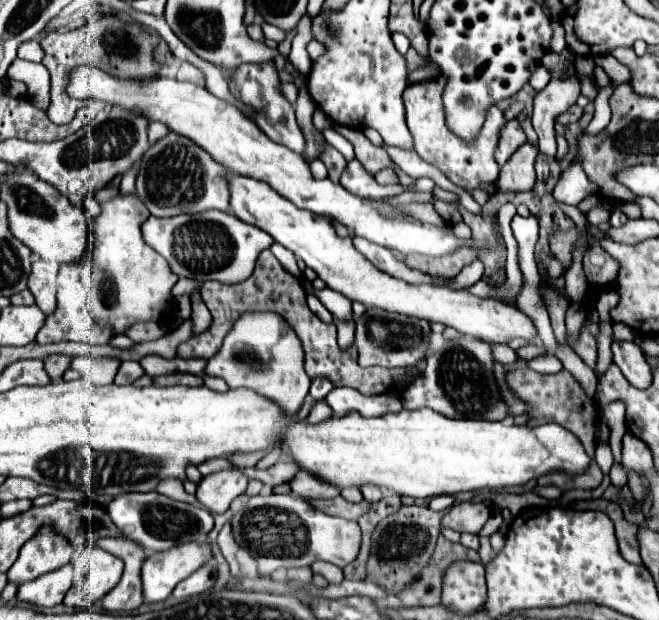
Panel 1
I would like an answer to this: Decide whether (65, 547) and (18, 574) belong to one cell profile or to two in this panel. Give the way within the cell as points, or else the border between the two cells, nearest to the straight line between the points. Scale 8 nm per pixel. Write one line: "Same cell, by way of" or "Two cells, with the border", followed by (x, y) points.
Same cell, by way of (40, 561), (25, 560)

